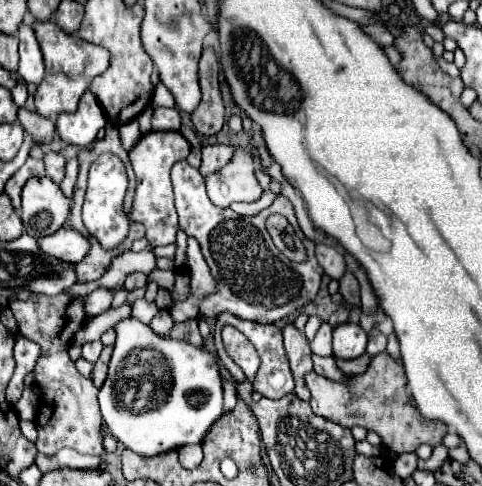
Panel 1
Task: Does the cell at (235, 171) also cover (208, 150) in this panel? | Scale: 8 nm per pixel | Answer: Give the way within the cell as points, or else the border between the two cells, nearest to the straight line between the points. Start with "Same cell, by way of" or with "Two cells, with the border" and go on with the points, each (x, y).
Two cells, with the border (204, 176), (208, 175), (209, 173), (217, 172), (218, 170), (223, 169), (223, 167), (226, 167), (234, 159), (236, 150), (238, 150), (239, 148)

